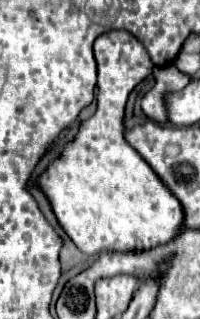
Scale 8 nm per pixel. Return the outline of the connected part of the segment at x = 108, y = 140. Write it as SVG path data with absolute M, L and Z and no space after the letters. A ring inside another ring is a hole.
M110 30L98 36L94 42L94 56L98 62L98 110L92 118L80 124L74 140L70 140L62 148L60 156L48 164L48 168L36 178L36 184L48 198L58 224L80 252L98 256L100 252L148 250L176 238L182 228L182 206L158 180L152 168L134 152L134 148L126 144L126 138L122 134L124 106L128 94L152 72L154 64L142 44L138 44L138 40L134 40L134 36L130 36L130 32L126 30Z

